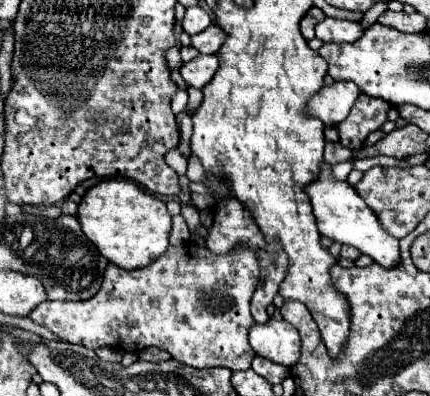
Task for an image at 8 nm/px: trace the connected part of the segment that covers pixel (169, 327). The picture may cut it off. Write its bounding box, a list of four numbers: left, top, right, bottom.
[30,242,260,370]

